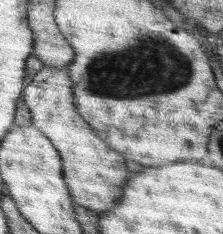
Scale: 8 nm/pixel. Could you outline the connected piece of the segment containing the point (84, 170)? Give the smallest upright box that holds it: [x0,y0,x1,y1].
[21,66,129,214]

